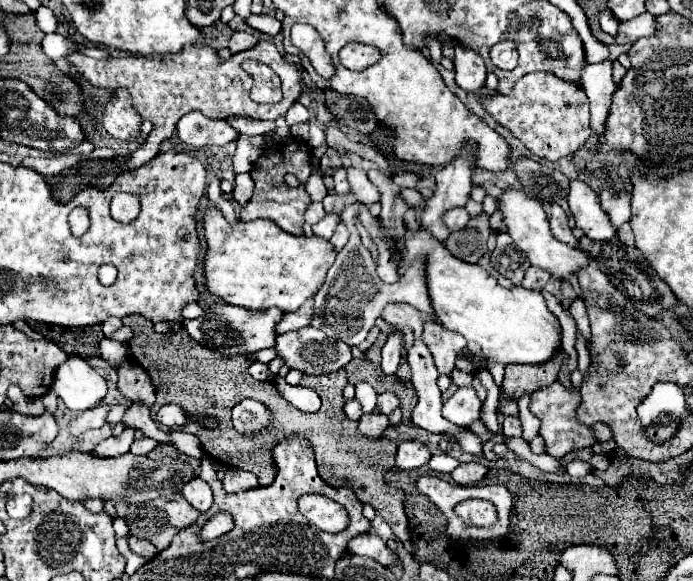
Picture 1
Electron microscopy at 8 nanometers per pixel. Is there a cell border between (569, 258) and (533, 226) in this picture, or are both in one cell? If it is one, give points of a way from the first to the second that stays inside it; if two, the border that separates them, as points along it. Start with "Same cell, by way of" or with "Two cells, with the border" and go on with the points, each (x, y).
Same cell, by way of (545, 245)

